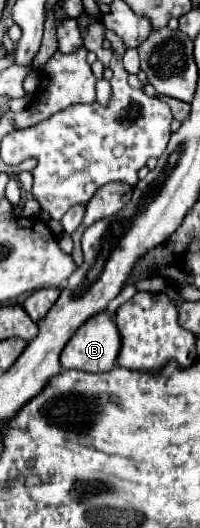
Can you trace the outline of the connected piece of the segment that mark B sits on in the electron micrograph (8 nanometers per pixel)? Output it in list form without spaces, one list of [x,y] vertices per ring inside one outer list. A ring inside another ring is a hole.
[[[97,313],[69,339],[69,345],[65,345],[61,353],[61,365],[63,369],[81,369],[91,373],[111,371],[119,347],[121,339],[115,323],[105,313]]]

